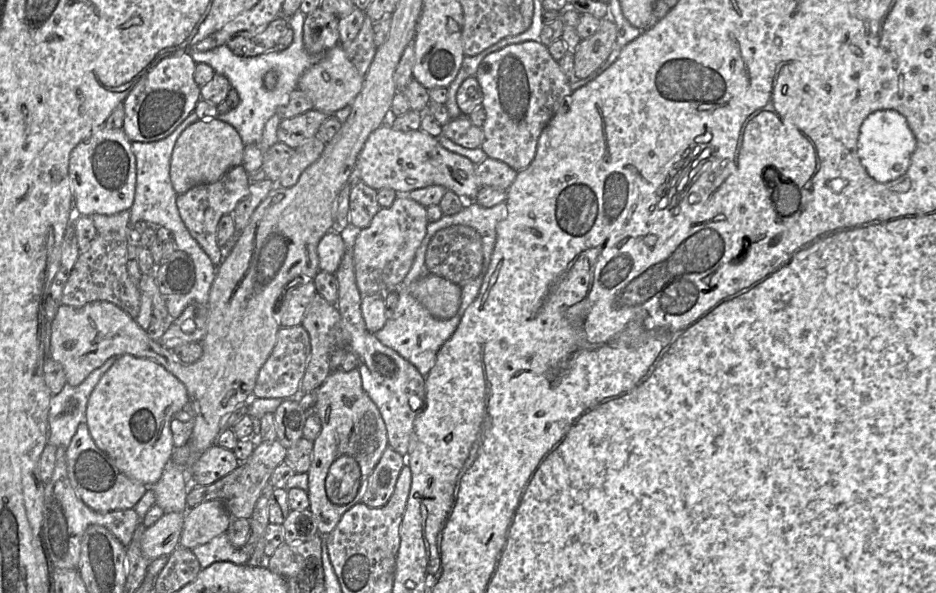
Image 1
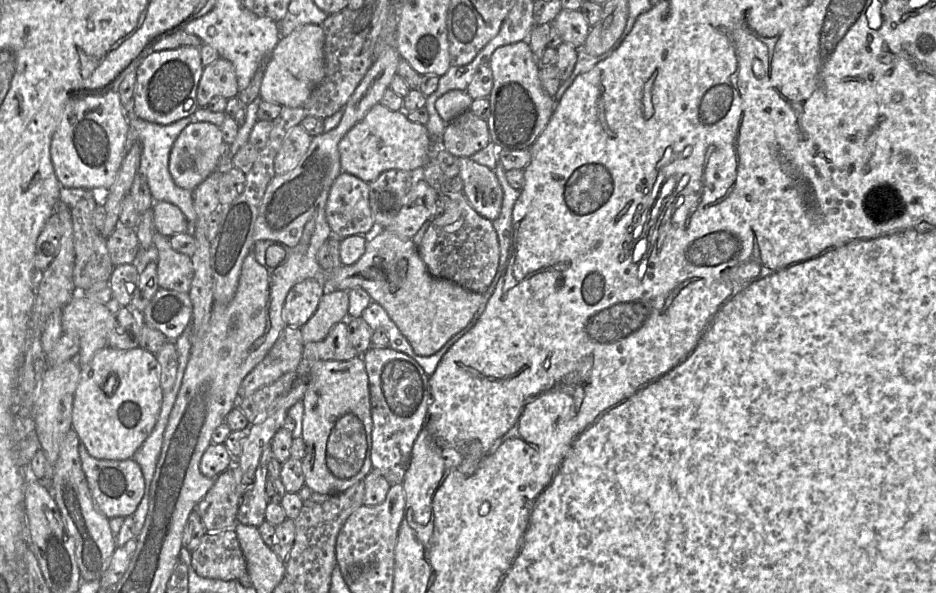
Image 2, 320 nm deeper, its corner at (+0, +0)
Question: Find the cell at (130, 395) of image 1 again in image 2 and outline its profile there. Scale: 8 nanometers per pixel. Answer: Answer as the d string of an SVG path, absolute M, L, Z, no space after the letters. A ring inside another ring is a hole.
M106 346L80 367L80 376L72 403L72 429L87 452L96 459L131 459L134 452L152 431L163 398L159 380L159 364L152 354L140 347L121 350Z

